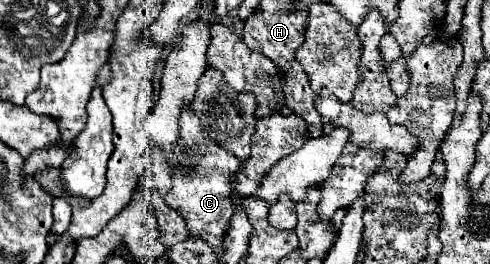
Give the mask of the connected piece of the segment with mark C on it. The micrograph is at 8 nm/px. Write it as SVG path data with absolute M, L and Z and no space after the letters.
M184 103L180 111L180 141L176 143L174 151L166 155L168 165L172 169L172 189L164 195L164 201L178 211L188 231L200 239L204 239L212 247L220 247L220 239L224 237L226 225L234 213L234 205L230 201L230 187L228 175L240 169L240 159L230 151L216 145L214 139L204 133L204 125L198 113L192 109L190 103Z

